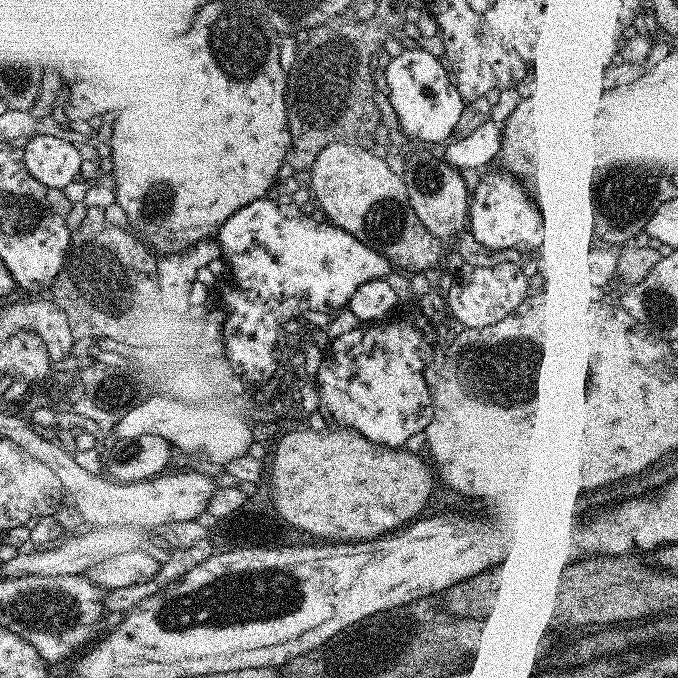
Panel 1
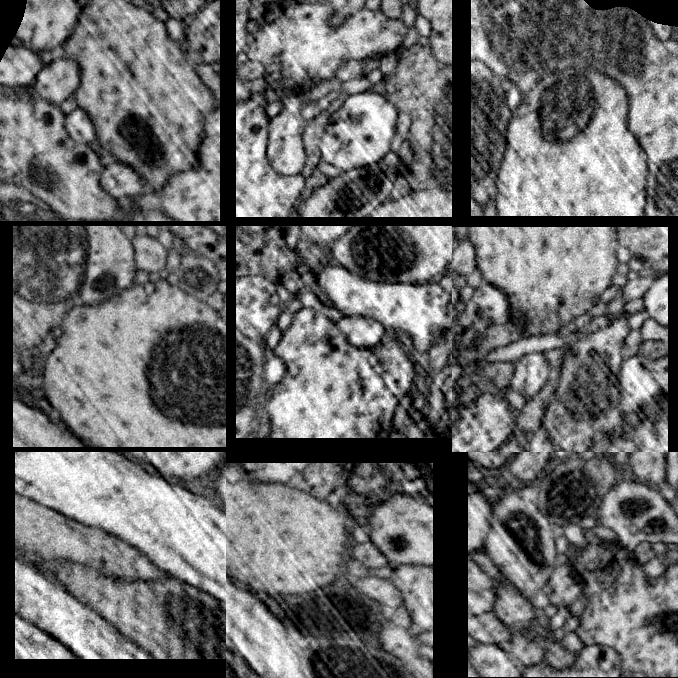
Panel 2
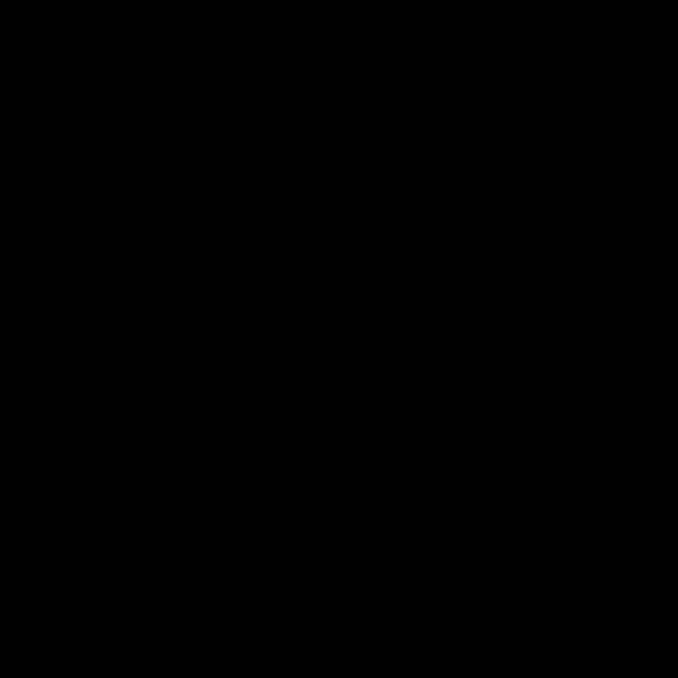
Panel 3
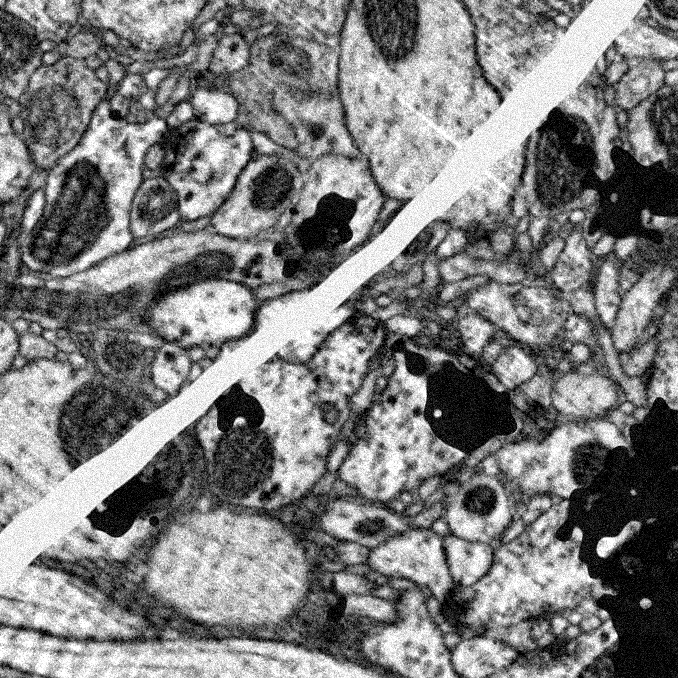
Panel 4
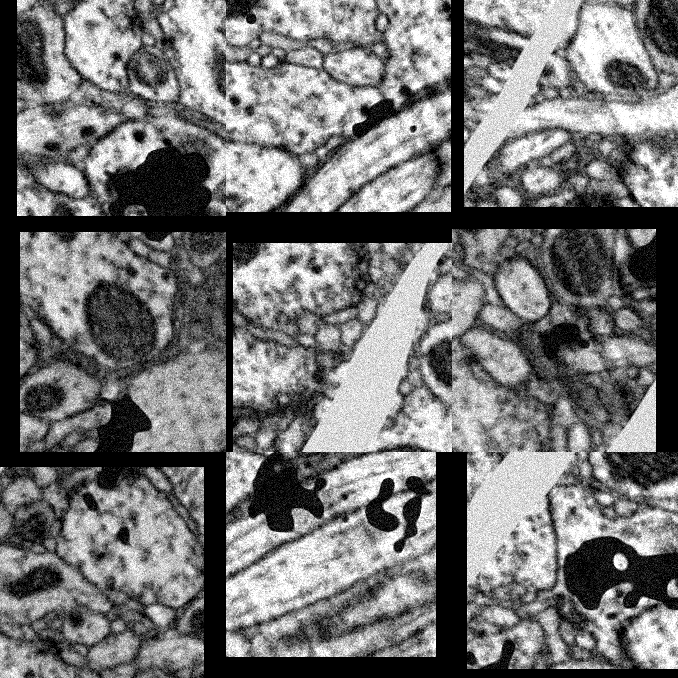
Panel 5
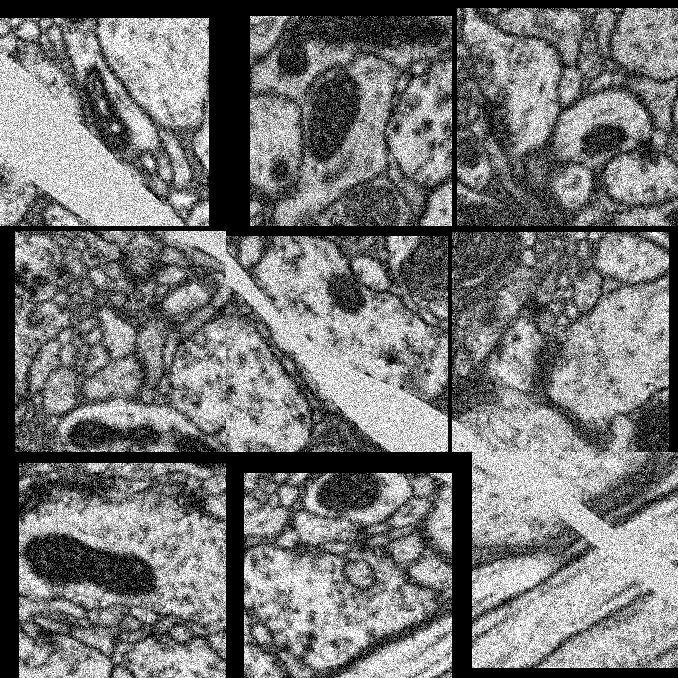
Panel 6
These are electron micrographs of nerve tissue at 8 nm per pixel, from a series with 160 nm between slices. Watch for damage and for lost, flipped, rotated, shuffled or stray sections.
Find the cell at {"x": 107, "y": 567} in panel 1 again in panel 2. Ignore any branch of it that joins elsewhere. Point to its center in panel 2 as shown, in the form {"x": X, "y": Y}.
{"x": 500, "y": 667}

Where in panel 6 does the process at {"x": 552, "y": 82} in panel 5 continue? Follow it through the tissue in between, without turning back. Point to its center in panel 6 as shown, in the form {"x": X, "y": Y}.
{"x": 120, "y": 130}

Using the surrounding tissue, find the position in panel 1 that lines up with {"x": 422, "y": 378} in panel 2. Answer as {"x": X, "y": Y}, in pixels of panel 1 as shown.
{"x": 300, "y": 318}

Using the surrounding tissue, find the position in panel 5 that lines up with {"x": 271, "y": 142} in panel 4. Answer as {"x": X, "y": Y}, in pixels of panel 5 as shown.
{"x": 33, "y": 21}

